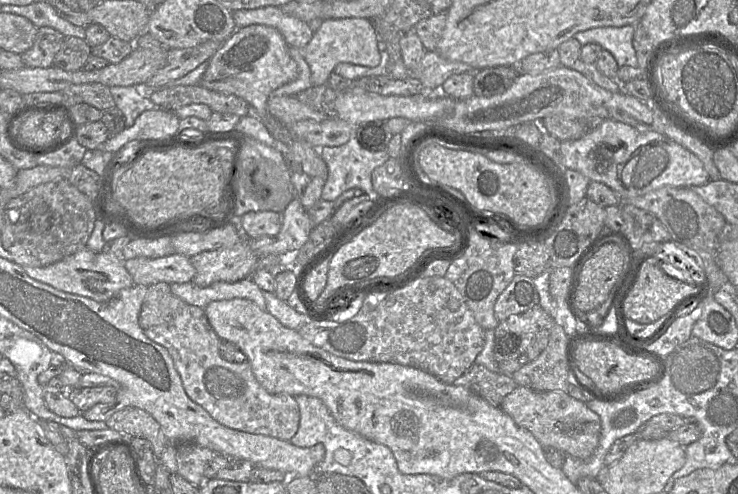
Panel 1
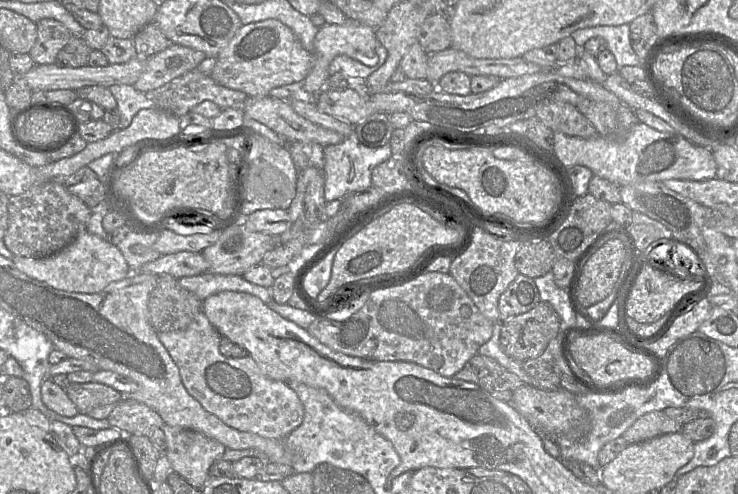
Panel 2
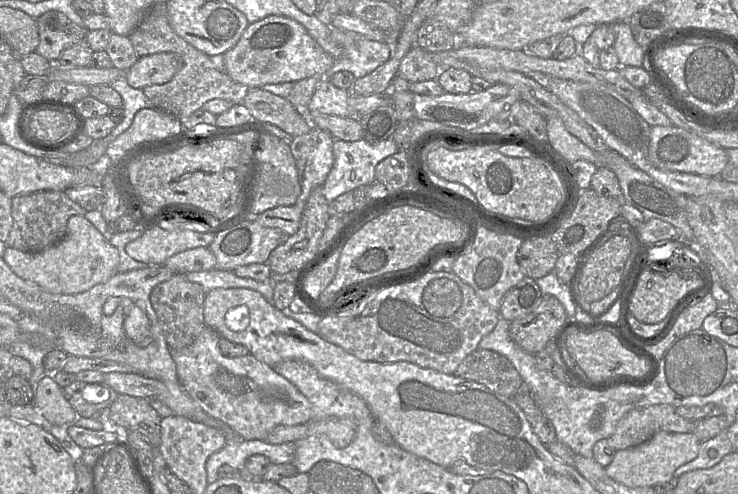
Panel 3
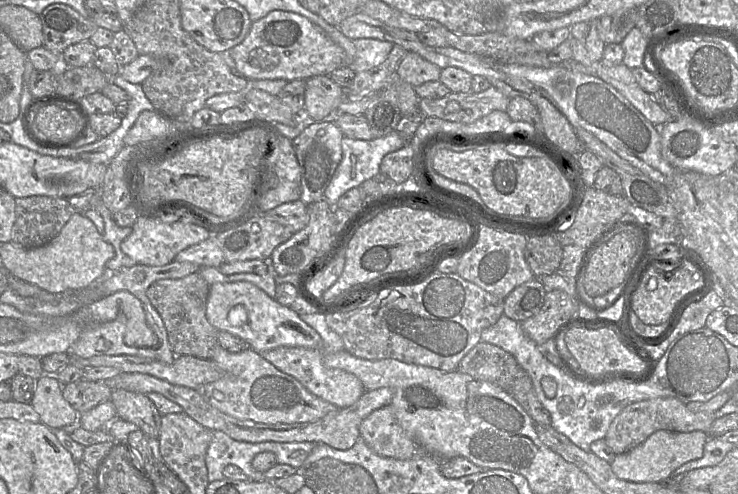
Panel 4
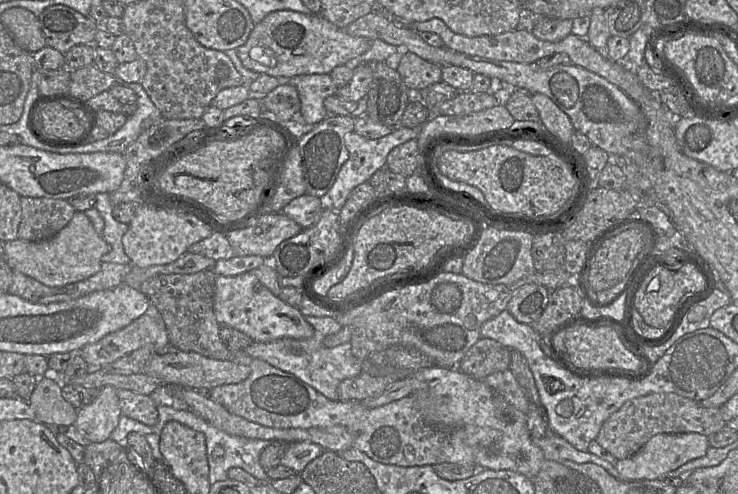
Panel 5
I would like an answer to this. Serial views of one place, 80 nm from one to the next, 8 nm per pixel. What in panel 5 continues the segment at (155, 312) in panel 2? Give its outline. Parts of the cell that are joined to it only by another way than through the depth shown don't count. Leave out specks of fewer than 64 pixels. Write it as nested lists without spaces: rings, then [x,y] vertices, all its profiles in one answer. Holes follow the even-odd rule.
[[[213,269],[194,274],[160,274],[145,280],[140,291],[159,311],[173,350],[196,352],[211,359],[230,361],[233,351],[220,338],[220,325],[213,310],[216,276],[223,275],[215,275]]]

